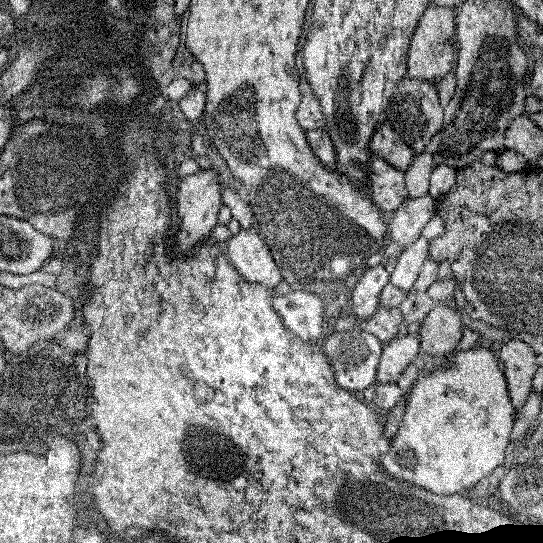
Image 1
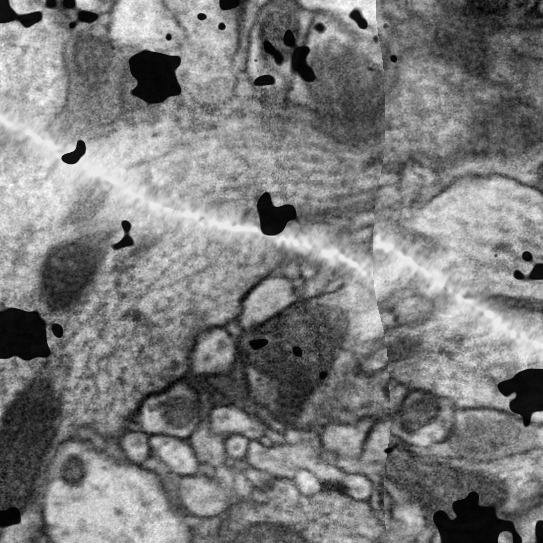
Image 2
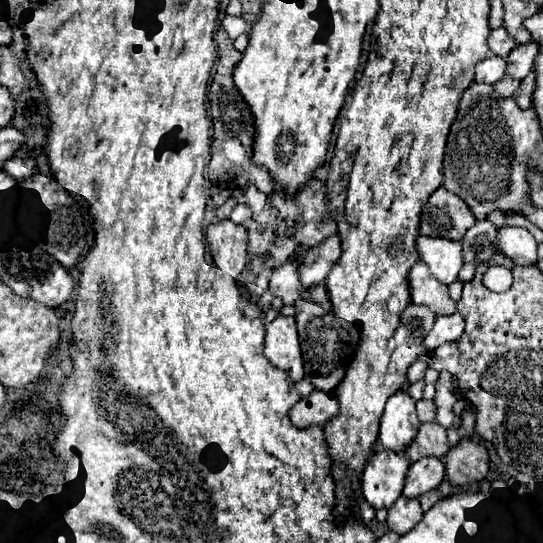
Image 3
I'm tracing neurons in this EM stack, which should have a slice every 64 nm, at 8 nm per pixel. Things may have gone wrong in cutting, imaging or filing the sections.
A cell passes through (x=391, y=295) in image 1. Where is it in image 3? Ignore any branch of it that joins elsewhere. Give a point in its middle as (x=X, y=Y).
(x=426, y=410)

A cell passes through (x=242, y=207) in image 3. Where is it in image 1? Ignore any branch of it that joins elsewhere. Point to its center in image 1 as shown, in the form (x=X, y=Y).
(x=193, y=106)

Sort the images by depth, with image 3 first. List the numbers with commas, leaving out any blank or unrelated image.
3, 2, 1

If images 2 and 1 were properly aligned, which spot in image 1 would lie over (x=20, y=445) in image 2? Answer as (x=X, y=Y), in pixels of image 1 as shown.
(x=378, y=512)

